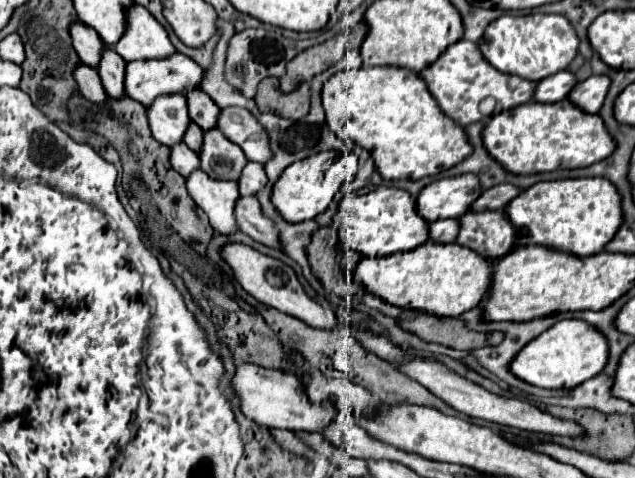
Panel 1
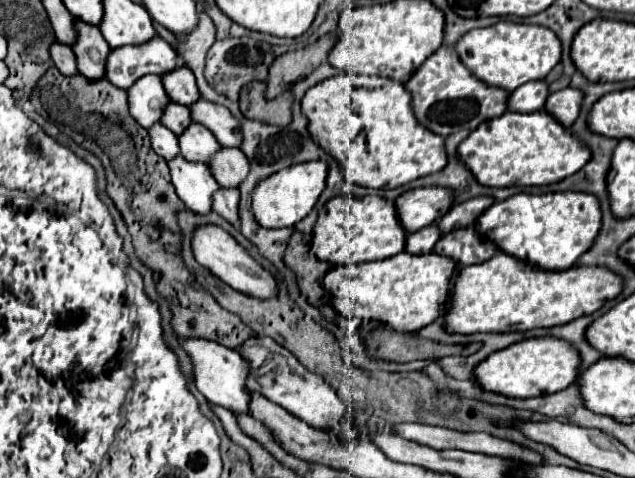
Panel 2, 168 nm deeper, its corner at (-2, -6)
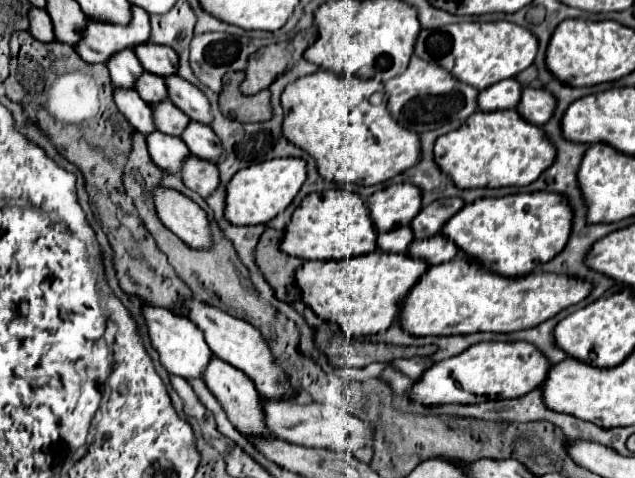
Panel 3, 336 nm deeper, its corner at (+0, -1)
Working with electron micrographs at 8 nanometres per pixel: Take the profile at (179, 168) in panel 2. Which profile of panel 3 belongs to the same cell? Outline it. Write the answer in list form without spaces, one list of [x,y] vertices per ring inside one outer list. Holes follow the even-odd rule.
[[[155,131],[147,135],[147,147],[157,167],[161,167],[165,173],[181,177],[181,167],[185,167],[185,159],[189,159],[191,155],[181,139]]]

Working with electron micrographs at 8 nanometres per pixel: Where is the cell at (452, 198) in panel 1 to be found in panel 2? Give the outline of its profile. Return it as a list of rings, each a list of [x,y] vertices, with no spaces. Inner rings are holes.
[[[431,186],[407,190],[395,200],[395,212],[405,232],[415,232],[427,224],[433,224],[451,206],[451,192]]]

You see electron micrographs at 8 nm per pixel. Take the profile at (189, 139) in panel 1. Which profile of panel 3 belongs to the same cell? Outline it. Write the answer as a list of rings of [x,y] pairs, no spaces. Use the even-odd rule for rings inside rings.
[[[143,73],[143,75],[141,75],[141,79],[137,81],[137,89],[135,89],[135,91],[139,91],[139,95],[141,95],[149,105],[167,101],[165,81],[159,79],[157,75],[151,75],[151,73]]]

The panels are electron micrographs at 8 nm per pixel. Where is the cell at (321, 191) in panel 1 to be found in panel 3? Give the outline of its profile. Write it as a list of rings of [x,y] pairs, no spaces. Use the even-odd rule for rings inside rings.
[[[297,157],[271,159],[239,171],[227,187],[227,219],[233,225],[259,225],[269,223],[285,211],[307,179],[307,163]]]

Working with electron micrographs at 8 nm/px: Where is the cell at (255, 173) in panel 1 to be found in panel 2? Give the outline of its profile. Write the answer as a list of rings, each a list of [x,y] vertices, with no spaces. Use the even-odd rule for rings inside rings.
[[[219,148],[213,154],[209,168],[219,186],[237,188],[249,172],[249,162],[239,148]]]

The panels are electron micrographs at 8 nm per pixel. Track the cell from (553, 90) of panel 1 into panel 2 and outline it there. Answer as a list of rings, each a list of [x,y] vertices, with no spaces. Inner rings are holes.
[[[543,80],[527,82],[509,94],[507,110],[511,110],[511,112],[537,112],[543,108],[547,94],[549,94],[547,84]]]

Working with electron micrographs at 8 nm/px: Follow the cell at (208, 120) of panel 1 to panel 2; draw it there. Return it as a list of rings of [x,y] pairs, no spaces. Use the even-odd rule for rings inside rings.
[[[177,66],[175,70],[167,72],[161,76],[163,88],[167,92],[167,96],[171,96],[173,102],[177,104],[193,104],[195,100],[199,100],[199,90],[195,84],[195,76],[187,66]]]

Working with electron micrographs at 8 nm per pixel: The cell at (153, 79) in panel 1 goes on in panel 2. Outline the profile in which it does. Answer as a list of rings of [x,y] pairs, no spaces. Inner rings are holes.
[[[153,36],[143,44],[111,48],[105,66],[105,78],[111,84],[127,90],[139,76],[145,76],[147,72],[161,76],[173,68],[177,68],[175,50],[161,36]]]

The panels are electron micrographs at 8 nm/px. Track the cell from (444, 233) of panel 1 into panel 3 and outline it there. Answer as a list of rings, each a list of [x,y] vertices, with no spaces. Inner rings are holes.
[[[397,227],[387,233],[379,233],[379,249],[385,253],[405,253],[409,249],[409,243],[413,243],[415,235],[411,227]]]

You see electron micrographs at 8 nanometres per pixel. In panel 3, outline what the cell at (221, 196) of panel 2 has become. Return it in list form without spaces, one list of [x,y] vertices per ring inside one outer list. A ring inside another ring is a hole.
[[[189,157],[183,169],[183,183],[199,193],[201,197],[209,197],[219,187],[219,171],[213,163],[201,161],[197,157]]]

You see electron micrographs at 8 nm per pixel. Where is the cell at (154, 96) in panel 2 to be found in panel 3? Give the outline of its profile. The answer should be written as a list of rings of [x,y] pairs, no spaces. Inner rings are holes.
[[[129,49],[113,55],[109,59],[107,67],[109,67],[109,73],[111,73],[113,85],[117,89],[135,89],[137,79],[145,73],[145,69],[141,67],[135,51],[129,51]]]

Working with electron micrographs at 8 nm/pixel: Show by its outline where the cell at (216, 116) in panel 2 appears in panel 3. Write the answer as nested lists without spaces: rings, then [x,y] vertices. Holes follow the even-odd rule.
[[[179,75],[165,77],[165,83],[169,89],[169,101],[177,105],[185,115],[189,115],[189,119],[197,119],[197,123],[205,125],[213,123],[211,105],[203,91],[199,91],[195,85],[181,79]]]

